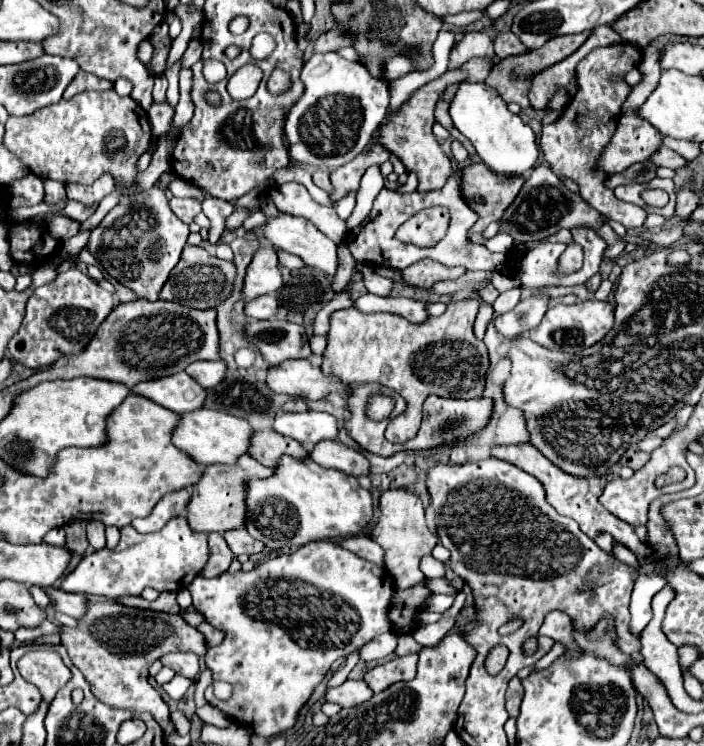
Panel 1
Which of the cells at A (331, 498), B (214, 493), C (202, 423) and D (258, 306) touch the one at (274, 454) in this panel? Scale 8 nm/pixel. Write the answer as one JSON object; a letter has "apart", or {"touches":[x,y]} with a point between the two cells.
{"A":{"touches":[290,457]},"B":{"touches":[259,461]},"C":{"touches":[250,441]},"D":"apart"}

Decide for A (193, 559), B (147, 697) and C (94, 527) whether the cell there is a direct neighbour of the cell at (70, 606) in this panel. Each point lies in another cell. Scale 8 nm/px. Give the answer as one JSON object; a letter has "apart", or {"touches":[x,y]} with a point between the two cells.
{"A":{"touches":[74,592]},"B":{"touches":[86,610]},"C":"apart"}

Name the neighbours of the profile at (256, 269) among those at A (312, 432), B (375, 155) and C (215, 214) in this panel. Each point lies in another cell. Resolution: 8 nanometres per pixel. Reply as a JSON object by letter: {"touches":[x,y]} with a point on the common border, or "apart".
{"A":"apart","B":"apart","C":"apart"}

